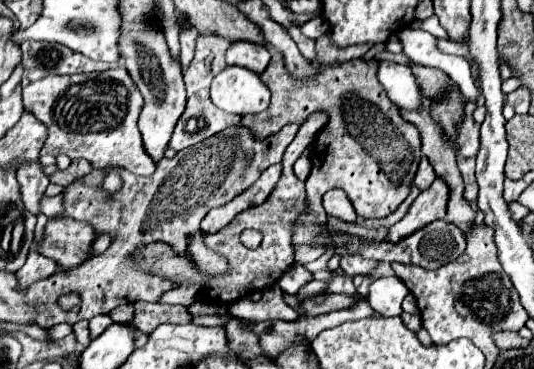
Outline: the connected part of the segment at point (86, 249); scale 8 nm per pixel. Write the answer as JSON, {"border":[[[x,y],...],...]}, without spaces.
{"border":[[[53,218],[45,226],[45,238],[37,250],[59,264],[59,272],[67,272],[91,258],[91,244],[97,234],[91,224],[73,218]]]}

